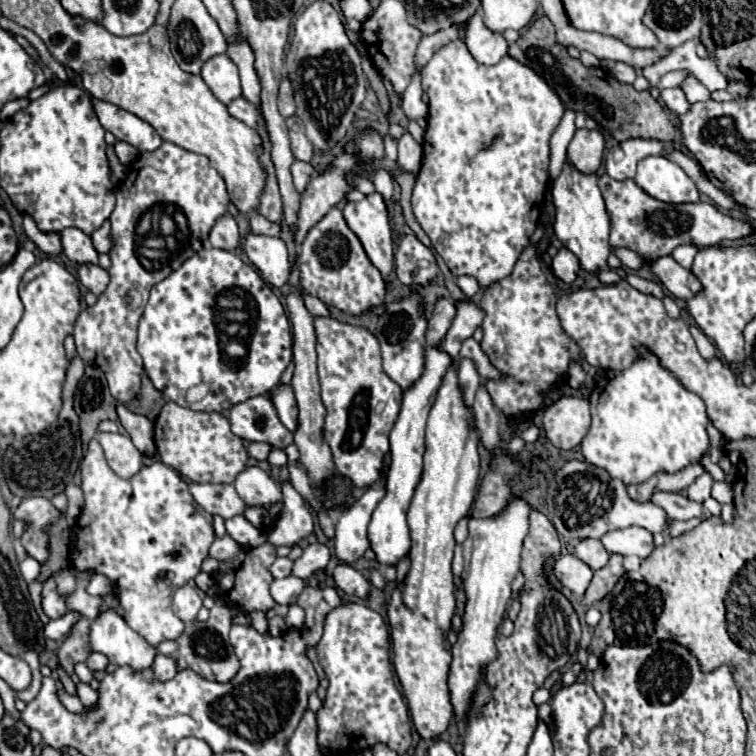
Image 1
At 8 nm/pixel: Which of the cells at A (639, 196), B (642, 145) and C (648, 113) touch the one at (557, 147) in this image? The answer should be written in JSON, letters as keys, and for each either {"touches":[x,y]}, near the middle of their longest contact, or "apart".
{"A":"apart","B":"apart","C":{"touches":[570,109]}}

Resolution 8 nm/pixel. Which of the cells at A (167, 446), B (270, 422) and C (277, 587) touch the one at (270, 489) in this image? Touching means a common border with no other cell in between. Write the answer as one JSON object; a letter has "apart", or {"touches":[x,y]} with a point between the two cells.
{"A":{"touches":[239,472]},"B":"apart","C":"apart"}

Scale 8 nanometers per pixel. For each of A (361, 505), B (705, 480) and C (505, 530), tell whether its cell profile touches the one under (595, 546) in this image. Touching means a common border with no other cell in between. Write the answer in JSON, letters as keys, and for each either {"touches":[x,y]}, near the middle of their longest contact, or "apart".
{"A":"apart","B":"apart","C":"apart"}

